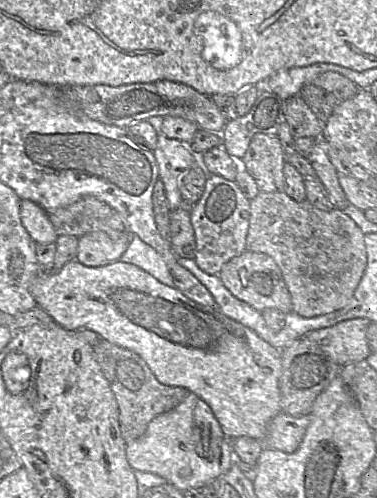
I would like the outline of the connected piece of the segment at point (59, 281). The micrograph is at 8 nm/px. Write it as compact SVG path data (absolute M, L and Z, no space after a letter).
M72 260L57 271L40 273L32 282L30 286L30 293L35 299L37 306L46 311L46 313L50 315L59 326L70 331L91 330L98 334L101 339L104 339L116 346L128 349L139 355L146 362L160 383L168 386L184 387L189 390L189 392L195 393L209 405L214 416L219 422L223 433L230 440L241 436L248 436L262 441L266 435L267 427L270 421L281 411L279 378L282 368L282 352L261 339L249 328L222 314L216 307L208 307L196 303L183 295L175 287L169 287L160 283L153 276L134 264L116 261L105 266L88 267L81 264L77 260Z

